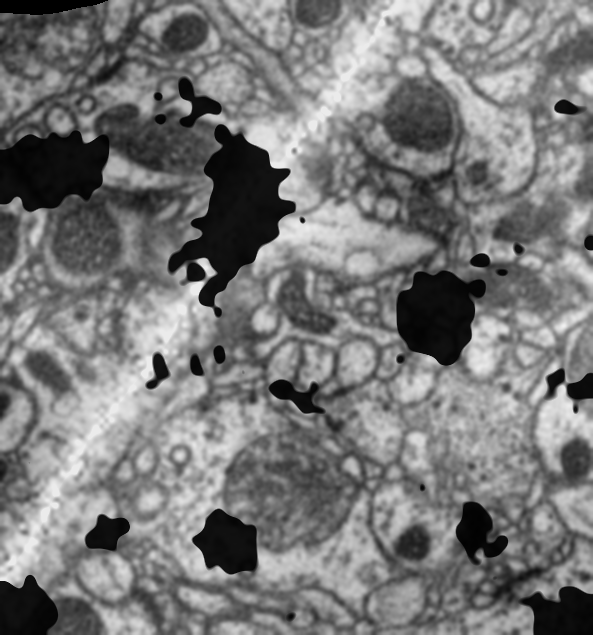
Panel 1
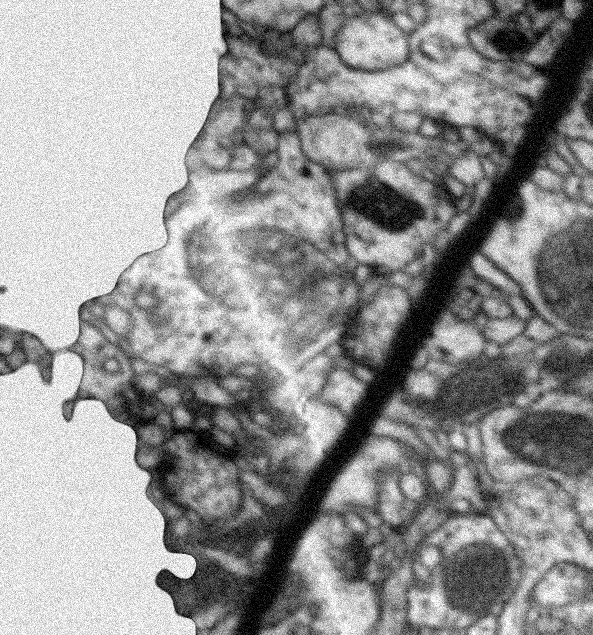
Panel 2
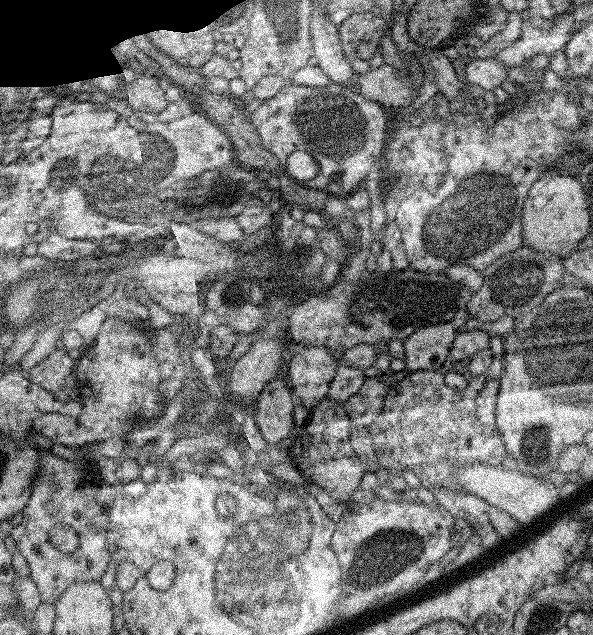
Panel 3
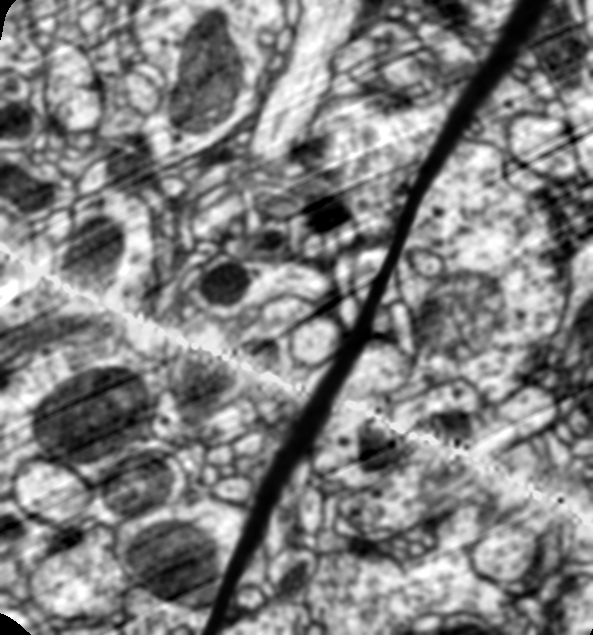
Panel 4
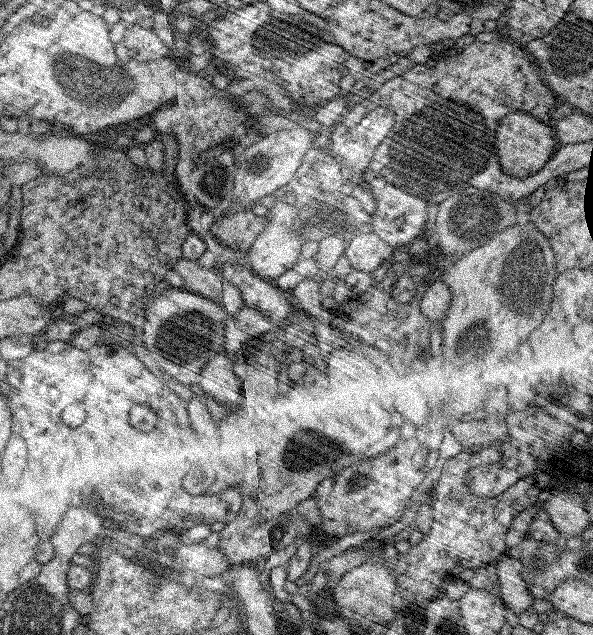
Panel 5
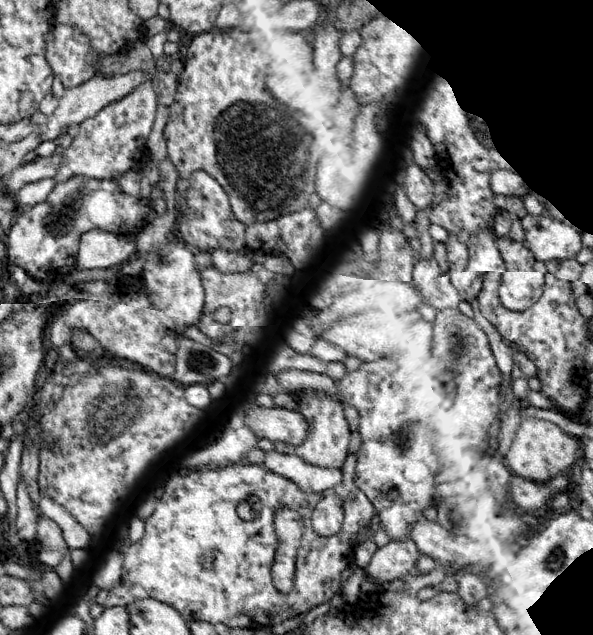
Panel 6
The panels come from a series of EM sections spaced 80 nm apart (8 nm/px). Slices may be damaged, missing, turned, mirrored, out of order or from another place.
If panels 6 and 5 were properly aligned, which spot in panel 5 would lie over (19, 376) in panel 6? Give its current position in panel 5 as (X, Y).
(105, 108)

